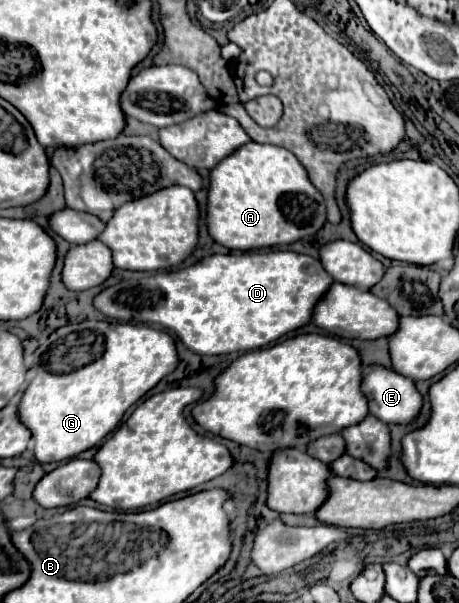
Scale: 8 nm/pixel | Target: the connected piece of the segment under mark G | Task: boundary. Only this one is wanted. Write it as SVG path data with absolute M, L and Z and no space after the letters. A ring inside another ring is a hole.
M82 321L60 327L36 349L36 353L40 353L40 363L36 365L34 379L22 393L18 417L32 433L34 457L38 463L72 459L100 443L120 423L126 409L178 365L174 339L166 331L108 321Z

